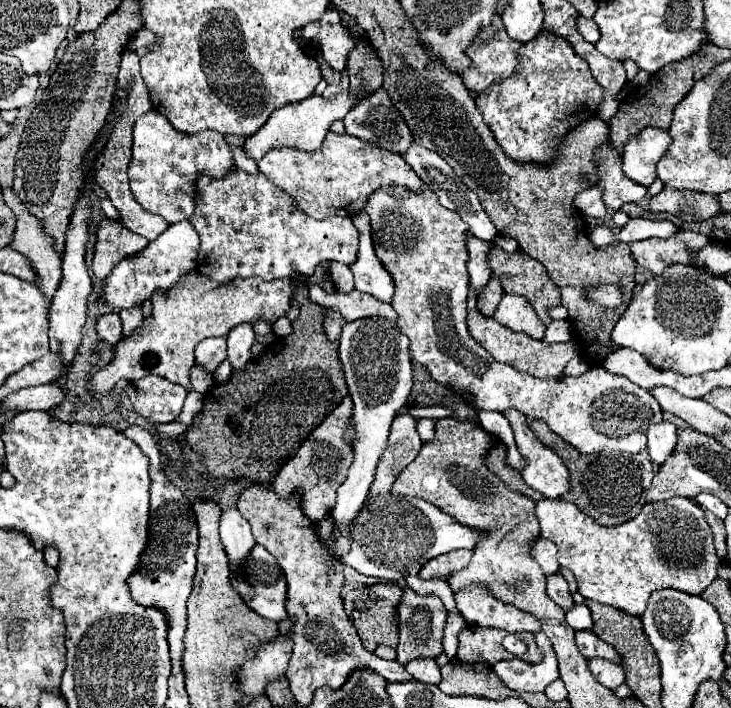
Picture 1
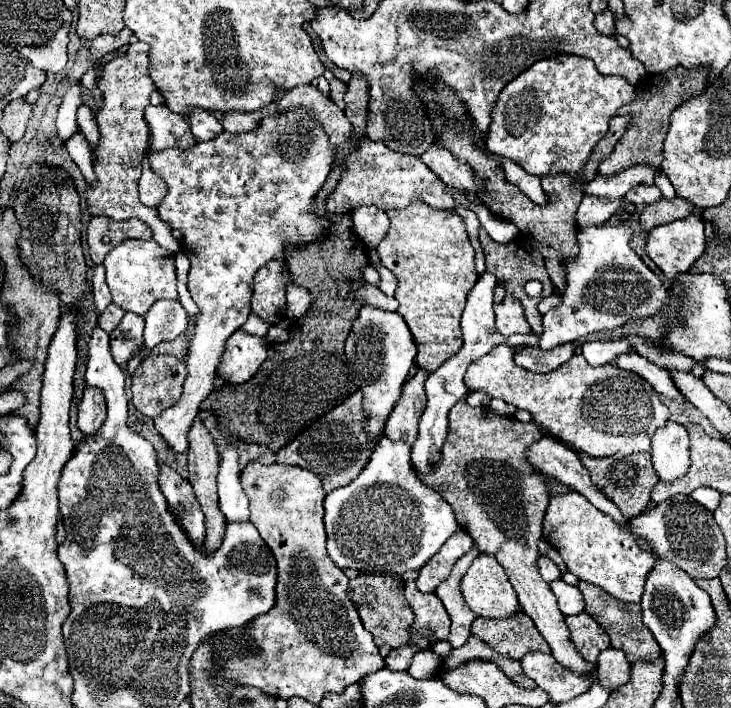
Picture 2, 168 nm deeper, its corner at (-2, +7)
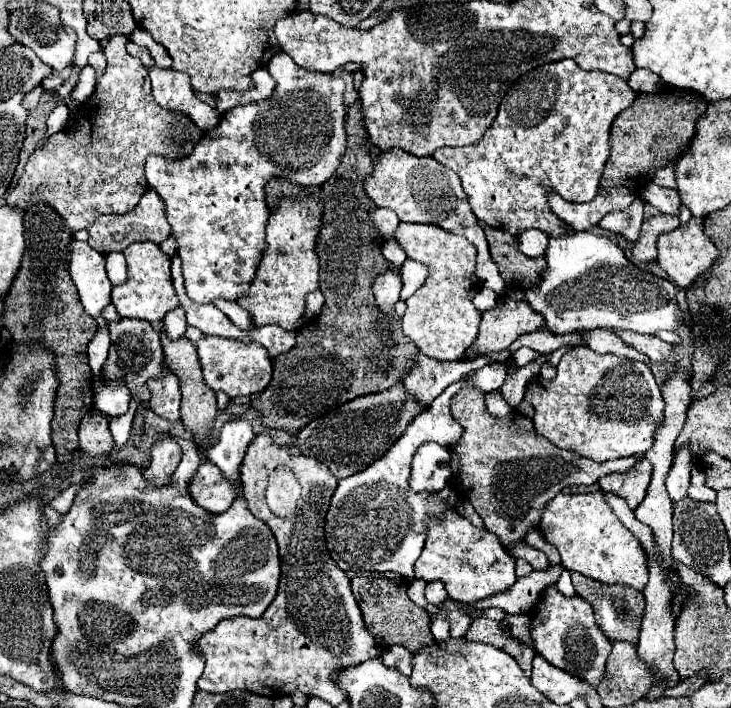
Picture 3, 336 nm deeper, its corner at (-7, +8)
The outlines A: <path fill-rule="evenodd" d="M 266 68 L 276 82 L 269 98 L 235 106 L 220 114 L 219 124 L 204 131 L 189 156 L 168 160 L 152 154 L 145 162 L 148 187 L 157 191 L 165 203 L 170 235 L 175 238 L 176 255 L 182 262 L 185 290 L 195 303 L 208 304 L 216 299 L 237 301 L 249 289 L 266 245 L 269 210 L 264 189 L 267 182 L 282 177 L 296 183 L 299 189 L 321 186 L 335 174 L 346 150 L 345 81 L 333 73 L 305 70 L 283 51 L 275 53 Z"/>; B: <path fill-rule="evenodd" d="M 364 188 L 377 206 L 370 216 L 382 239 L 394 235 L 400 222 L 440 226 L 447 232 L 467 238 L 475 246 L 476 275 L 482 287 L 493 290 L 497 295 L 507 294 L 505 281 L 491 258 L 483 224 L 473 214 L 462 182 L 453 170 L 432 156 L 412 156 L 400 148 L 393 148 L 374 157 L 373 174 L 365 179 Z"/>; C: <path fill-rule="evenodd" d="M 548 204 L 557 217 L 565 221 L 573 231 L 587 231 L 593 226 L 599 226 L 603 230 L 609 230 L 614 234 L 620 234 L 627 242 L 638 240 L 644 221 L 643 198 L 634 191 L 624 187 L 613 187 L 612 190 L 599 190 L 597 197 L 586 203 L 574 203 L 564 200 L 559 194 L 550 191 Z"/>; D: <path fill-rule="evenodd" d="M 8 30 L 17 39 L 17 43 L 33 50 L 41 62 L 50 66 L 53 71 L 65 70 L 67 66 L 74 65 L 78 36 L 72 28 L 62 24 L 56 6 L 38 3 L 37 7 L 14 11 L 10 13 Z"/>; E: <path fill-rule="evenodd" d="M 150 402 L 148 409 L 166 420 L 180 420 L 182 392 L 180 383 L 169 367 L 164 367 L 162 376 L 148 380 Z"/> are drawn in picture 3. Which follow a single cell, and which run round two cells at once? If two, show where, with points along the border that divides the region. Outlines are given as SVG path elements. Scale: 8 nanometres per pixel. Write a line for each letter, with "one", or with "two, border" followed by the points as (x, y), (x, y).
A: one
B: two, border (377, 207), (389, 208), (400, 221)
C: two, border (637, 195), (626, 208), (612, 210), (597, 225)
D: one
E: one

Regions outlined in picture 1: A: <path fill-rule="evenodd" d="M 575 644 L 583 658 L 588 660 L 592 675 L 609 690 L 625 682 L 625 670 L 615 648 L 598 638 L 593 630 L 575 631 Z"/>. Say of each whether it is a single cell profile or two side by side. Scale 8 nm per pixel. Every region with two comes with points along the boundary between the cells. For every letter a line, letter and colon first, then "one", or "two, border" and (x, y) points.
A: two, border (589, 661), (593, 657), (598, 656), (620, 664)

